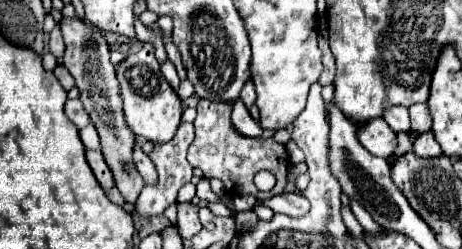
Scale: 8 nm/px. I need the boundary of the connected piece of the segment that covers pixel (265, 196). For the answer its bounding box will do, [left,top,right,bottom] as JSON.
[187,98,289,200]

